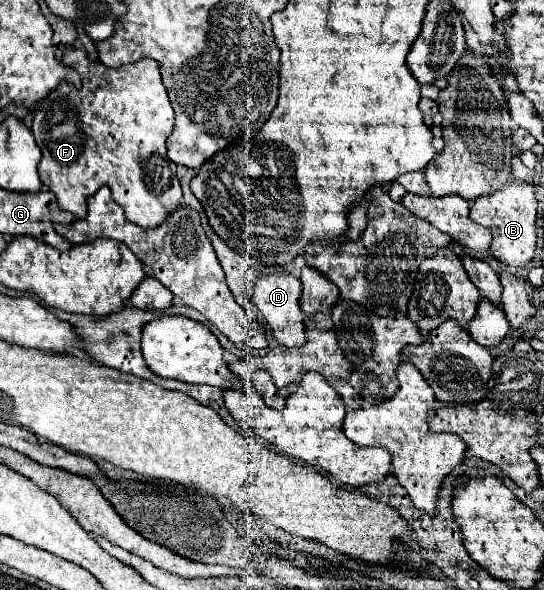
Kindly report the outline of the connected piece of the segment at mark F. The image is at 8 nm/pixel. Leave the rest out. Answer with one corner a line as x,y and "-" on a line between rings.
67,49
65,65
73,67
83,81
81,89
73,89
61,83
47,99
43,99
33,113
33,135
43,151
39,163
39,177
43,187
47,187
63,211
75,215
75,219
87,217
87,199
97,193
99,187
107,185
113,193
113,201
125,211
125,217
143,227
159,227
169,213
181,205
181,185
175,177
175,163
169,161
165,151
165,141
173,133
175,115
169,103
167,91
161,83
159,65
153,59
141,59
117,69
109,69
101,63
91,63
83,49

